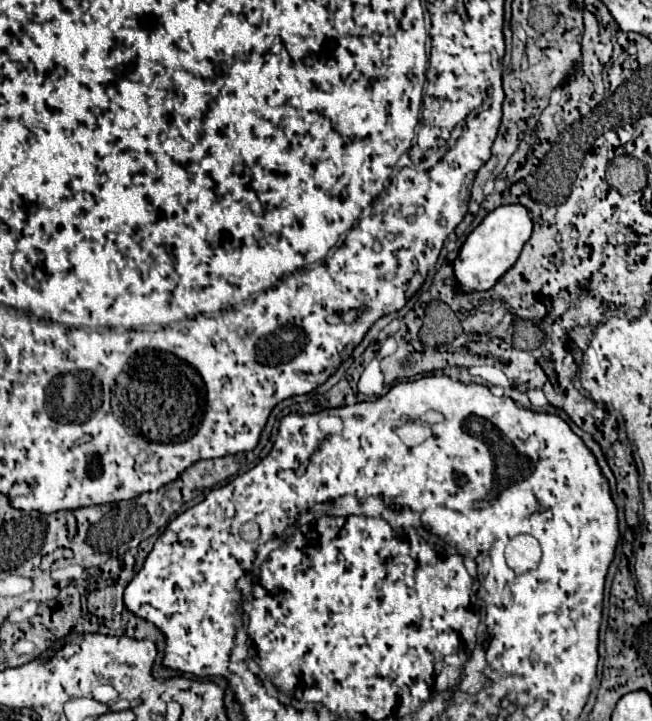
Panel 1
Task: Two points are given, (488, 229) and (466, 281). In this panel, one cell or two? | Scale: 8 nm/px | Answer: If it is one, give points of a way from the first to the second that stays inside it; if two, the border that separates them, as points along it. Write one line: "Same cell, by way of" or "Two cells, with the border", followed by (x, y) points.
Same cell, by way of (473, 255)

